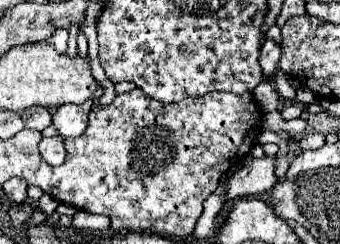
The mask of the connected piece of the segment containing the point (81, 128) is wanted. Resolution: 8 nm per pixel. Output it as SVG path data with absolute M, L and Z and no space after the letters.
M101 88L93 94L93 98L89 102L83 104L63 104L53 112L53 126L57 128L59 136L67 138L67 136L81 136L87 128L87 118L89 118L89 110L92 109L94 99L100 98L104 94Z

